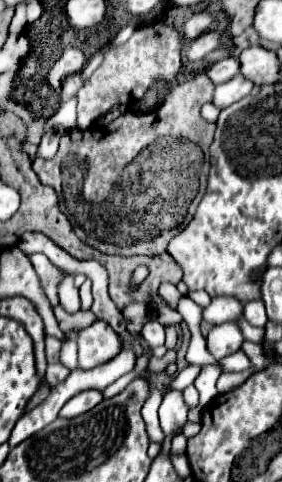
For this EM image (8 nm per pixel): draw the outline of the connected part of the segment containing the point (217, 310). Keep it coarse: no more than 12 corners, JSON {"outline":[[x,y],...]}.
{"outline":[[215,296],[203,320],[223,324],[243,314],[235,296]]}

